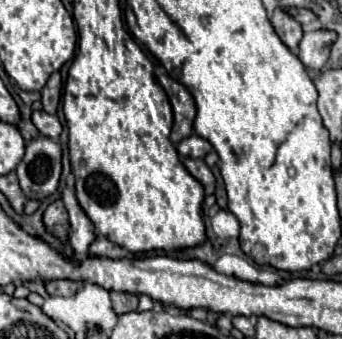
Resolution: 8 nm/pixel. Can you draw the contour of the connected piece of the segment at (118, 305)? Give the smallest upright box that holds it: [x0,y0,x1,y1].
[109,290,137,314]

